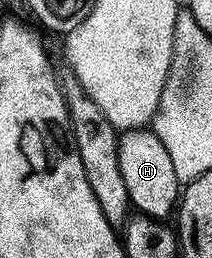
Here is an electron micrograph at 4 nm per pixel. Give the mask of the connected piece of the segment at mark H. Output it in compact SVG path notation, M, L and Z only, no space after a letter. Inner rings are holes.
M126 129L118 141L118 160L124 185L128 188L131 208L142 217L155 221L165 220L165 215L175 210L180 198L180 184L176 169L172 169L172 157L160 141L160 137L150 129Z

